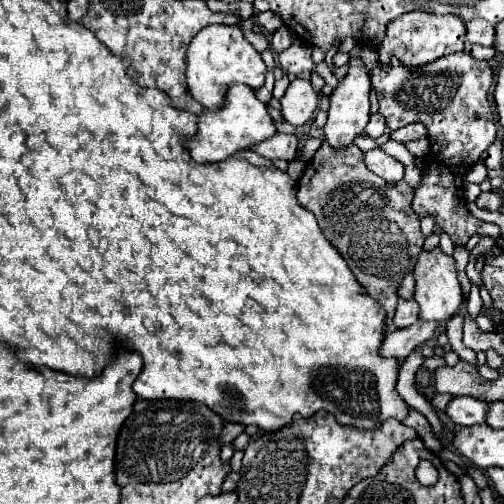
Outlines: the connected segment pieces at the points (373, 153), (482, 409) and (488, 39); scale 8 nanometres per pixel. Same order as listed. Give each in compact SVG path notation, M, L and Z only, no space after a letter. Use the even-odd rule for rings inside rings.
M382 148L364 152L364 164L370 172L384 178L386 182L398 182L404 178L404 166L396 158L388 156Z
M460 396L460 398L452 398L444 412L452 420L452 424L472 426L472 424L482 424L486 420L486 410L488 410L488 404L476 398Z
M474 18L466 24L466 38L468 38L468 42L480 44L480 46L492 46L494 44L494 26L490 22L484 22L482 18Z

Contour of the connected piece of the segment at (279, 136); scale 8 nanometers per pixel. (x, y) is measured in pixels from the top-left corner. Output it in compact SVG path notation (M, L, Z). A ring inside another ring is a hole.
M276 132L272 138L264 140L264 142L258 142L252 146L252 150L268 160L276 160L276 158L282 158L282 160L294 160L296 158L296 150L298 150L298 138L294 134L282 134L282 132Z

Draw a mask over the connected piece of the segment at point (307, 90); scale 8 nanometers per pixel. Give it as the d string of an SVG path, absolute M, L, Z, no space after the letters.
M296 78L290 82L286 94L282 96L282 116L292 126L306 124L314 110L318 108L318 92L314 90L310 80Z

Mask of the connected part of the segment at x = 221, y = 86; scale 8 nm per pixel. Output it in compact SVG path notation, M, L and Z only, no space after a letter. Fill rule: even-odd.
M212 24L200 30L188 46L186 52L186 84L192 98L196 98L204 108L214 108L224 102L224 90L228 84L246 84L252 90L260 90L266 78L266 64L252 48L252 44L244 38L242 30L236 26L220 26Z

